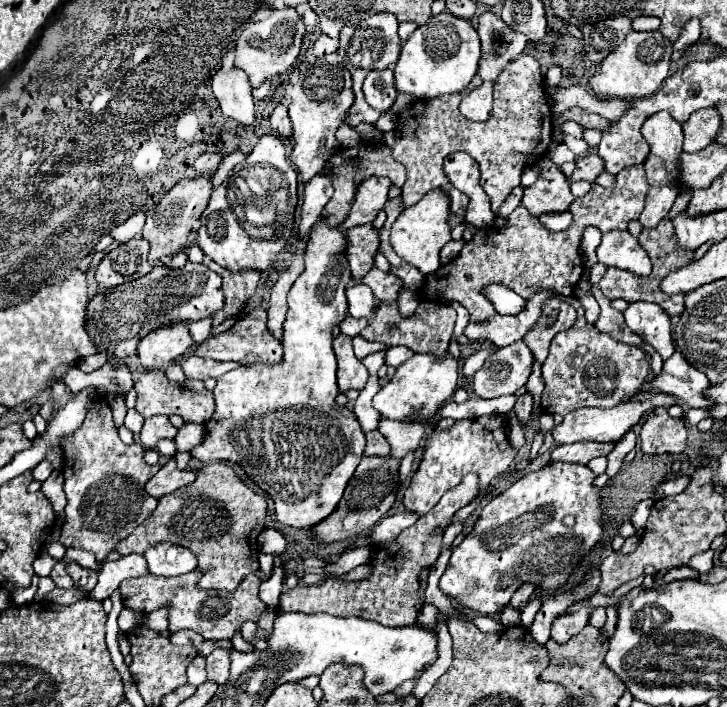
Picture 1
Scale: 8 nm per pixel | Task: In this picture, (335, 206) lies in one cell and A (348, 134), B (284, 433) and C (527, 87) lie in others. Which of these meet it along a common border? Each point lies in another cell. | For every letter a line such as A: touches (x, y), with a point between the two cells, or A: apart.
A: touches (353, 146)
B: touches (330, 223)
C: touches (402, 164)

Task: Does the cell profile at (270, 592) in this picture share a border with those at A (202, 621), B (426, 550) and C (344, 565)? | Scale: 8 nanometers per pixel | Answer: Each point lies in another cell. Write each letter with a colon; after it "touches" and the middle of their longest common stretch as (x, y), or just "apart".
A: touches (259, 594)
B: touches (279, 597)
C: apart

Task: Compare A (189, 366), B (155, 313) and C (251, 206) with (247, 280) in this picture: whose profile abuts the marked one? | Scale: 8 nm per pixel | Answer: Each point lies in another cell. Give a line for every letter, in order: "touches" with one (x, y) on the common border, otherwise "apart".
A: apart
B: touches (220, 286)
C: touches (231, 270)

